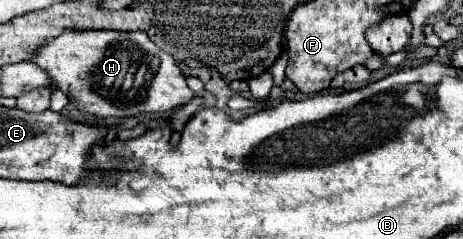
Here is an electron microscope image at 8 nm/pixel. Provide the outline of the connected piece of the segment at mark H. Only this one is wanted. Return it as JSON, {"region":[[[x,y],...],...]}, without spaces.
{"region":[[[68,28],[54,40],[46,40],[30,62],[48,72],[54,90],[64,92],[76,108],[96,116],[168,112],[194,98],[174,58],[162,52],[144,32],[74,32]]]}

